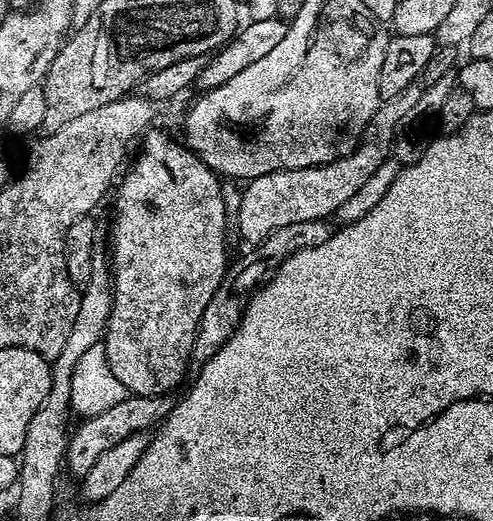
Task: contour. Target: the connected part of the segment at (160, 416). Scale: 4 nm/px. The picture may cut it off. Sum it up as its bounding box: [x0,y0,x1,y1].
[67,394,177,478]

